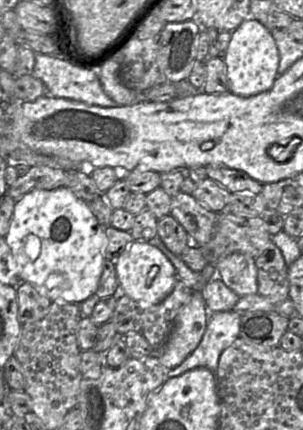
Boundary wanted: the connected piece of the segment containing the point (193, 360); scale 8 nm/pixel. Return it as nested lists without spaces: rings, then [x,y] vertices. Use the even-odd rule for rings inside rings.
[[[232,310],[210,312],[199,345],[180,365],[168,372],[167,379],[199,367],[205,367],[215,373],[222,352],[240,335],[241,317]]]

